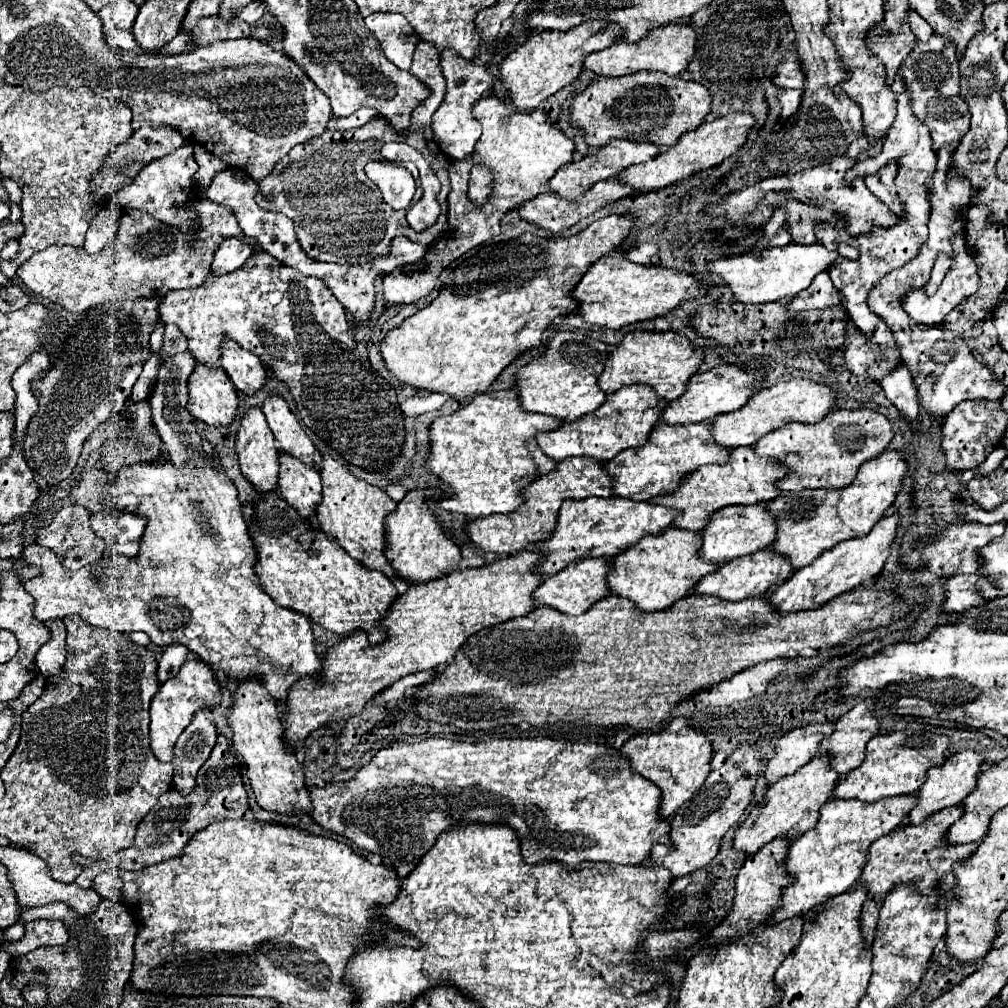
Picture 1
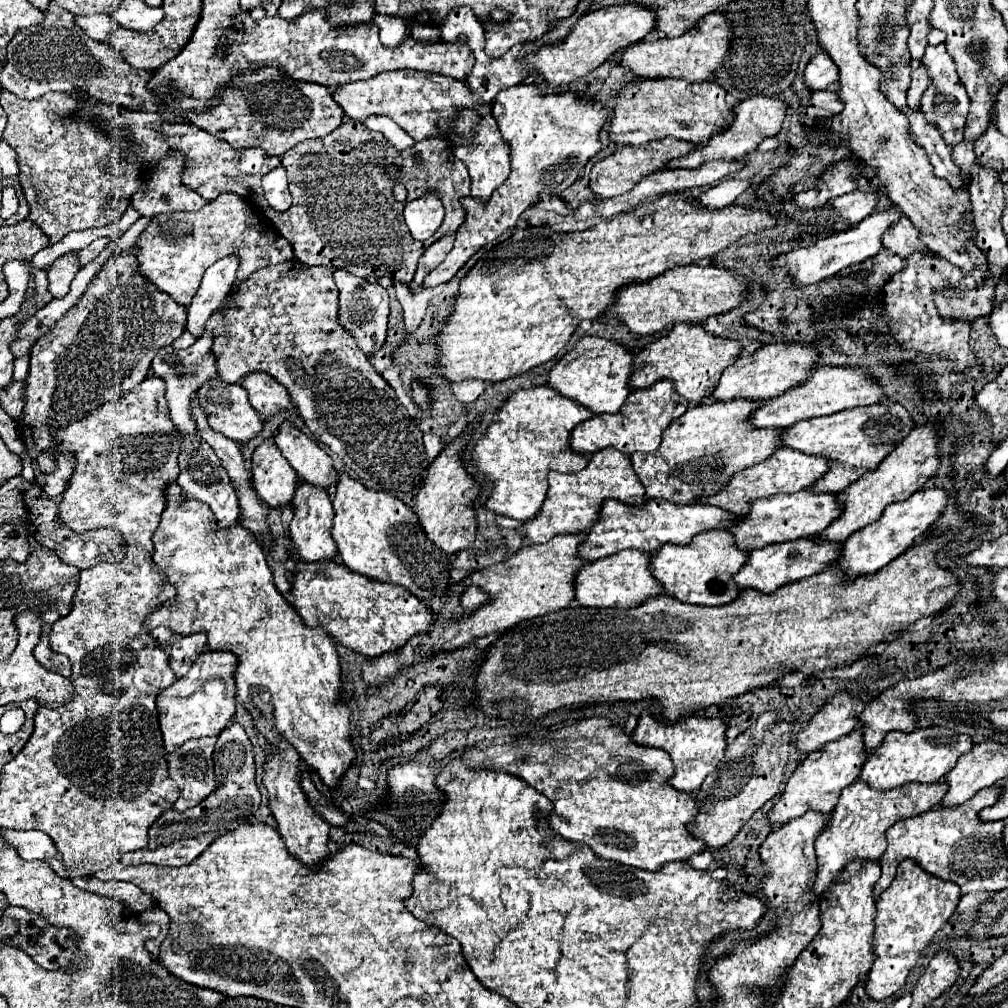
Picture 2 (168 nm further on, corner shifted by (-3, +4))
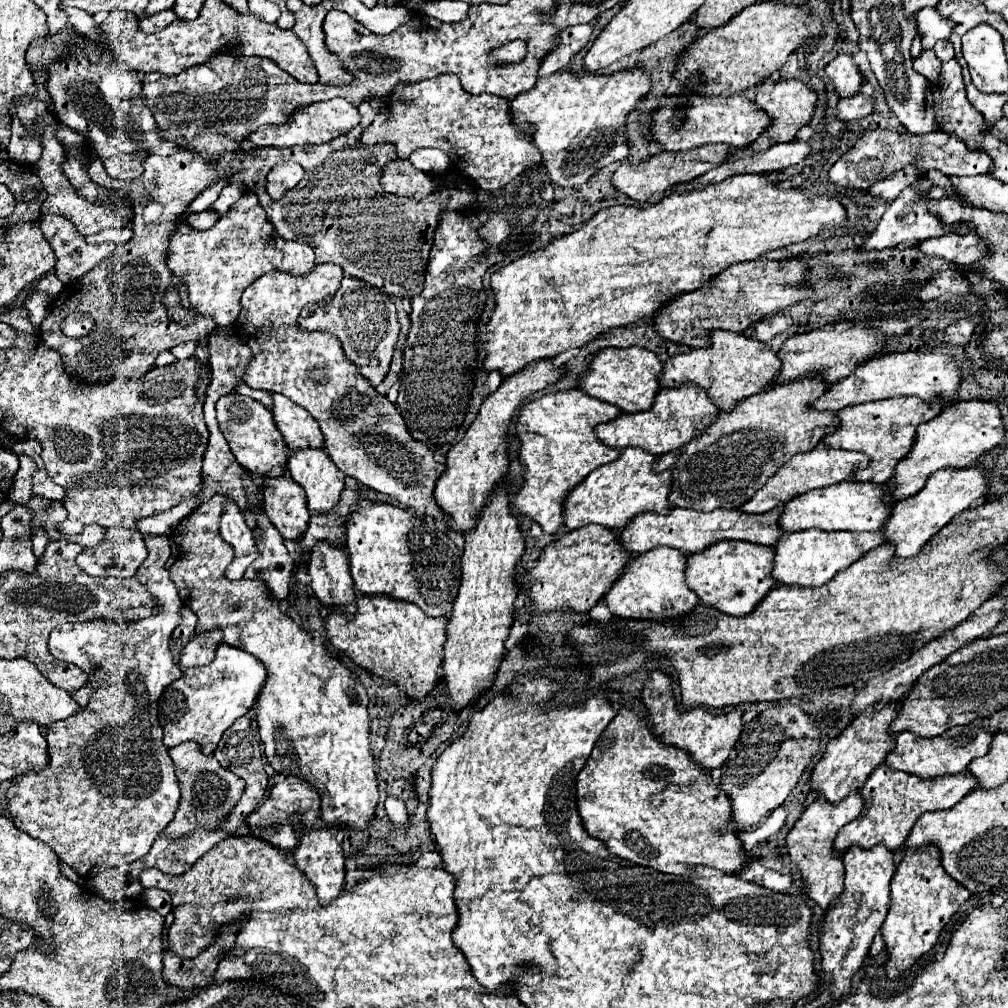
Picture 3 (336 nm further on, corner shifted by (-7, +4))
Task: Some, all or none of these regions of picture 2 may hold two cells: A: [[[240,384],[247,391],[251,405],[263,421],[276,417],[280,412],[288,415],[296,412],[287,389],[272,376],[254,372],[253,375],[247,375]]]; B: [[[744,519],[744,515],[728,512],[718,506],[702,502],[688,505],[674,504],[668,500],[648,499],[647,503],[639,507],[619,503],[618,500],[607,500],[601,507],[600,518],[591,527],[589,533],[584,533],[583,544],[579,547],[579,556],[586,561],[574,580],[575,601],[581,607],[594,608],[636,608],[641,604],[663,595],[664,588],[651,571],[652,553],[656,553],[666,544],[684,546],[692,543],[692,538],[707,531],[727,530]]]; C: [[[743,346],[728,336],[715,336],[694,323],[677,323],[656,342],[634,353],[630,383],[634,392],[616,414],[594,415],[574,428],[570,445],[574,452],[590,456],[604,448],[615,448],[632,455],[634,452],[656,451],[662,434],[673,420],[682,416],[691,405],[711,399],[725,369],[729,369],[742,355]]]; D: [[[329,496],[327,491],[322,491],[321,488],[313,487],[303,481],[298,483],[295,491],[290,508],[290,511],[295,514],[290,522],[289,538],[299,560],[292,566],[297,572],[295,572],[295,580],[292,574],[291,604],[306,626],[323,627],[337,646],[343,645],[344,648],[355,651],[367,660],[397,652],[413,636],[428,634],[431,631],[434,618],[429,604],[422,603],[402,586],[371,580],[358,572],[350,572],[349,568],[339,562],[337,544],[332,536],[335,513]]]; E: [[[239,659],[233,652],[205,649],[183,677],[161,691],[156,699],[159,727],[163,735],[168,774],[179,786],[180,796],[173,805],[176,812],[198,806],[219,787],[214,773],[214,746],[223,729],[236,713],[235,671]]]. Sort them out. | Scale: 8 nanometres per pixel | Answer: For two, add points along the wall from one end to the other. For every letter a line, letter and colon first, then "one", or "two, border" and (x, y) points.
A: one
B: two, border (651, 553), (635, 548), (625, 548), (606, 557), (586, 562)
C: two, border (634, 389), (646, 387), (660, 379), (669, 379), (673, 383), (674, 388), (691, 404)
D: two, border (299, 559), (305, 562), (338, 560)
E: two, border (216, 737), (210, 735), (191, 738), (173, 751), (166, 753)

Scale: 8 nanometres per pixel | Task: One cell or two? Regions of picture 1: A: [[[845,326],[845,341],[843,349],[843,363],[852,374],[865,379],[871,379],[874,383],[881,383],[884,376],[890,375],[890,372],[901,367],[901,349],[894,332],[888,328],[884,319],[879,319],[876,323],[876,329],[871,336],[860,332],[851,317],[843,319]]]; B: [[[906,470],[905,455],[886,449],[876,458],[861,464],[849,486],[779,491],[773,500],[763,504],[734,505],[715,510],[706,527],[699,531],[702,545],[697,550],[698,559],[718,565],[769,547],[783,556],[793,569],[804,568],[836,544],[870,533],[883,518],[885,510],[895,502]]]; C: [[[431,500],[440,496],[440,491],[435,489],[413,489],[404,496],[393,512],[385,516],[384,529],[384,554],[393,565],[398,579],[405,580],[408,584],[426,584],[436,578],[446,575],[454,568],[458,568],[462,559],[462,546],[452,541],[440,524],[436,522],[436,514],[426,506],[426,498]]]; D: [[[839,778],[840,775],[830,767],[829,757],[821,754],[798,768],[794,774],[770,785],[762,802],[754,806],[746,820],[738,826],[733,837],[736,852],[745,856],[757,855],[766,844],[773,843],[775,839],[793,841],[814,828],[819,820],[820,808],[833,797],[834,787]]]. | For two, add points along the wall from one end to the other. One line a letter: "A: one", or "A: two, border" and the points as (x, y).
A: one
B: two, border (762, 504), (764, 509), (773, 518), (776, 526), (774, 538), (769, 546)
C: one
D: one

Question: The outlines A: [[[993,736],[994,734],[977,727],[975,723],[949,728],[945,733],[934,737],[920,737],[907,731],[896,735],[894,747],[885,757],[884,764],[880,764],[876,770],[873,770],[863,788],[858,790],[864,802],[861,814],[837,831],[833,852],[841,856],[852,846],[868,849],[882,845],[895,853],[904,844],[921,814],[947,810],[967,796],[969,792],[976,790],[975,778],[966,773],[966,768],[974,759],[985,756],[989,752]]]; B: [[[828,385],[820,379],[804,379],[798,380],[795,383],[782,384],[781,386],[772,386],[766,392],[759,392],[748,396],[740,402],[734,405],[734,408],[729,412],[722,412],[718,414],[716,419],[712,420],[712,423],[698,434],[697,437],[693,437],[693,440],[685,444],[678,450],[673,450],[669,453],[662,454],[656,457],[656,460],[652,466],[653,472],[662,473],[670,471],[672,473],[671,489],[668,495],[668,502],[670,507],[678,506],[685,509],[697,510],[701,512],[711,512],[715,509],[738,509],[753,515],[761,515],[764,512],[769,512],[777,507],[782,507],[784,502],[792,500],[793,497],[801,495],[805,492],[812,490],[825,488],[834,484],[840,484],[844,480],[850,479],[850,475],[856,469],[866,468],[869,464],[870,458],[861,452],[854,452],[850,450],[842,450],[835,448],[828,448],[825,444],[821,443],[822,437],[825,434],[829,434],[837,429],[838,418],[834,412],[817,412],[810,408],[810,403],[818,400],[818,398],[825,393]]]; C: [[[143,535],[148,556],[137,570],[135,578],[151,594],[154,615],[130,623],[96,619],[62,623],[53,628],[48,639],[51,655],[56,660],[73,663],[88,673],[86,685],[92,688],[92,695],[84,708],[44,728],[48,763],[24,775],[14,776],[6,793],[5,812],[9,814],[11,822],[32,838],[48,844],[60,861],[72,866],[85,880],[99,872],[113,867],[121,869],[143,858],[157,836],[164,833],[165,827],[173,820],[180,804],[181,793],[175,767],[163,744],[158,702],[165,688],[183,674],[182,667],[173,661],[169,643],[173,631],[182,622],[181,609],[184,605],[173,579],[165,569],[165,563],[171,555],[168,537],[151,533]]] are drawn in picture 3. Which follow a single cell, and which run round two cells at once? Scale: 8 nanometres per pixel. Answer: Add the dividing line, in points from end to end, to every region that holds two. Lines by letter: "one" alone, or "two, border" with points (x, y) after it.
A: two, border (883, 764), (893, 769), (901, 769), (924, 778), (959, 772), (965, 773)
B: two, border (820, 443), (806, 451), (795, 453), (753, 495), (737, 508)
C: one

